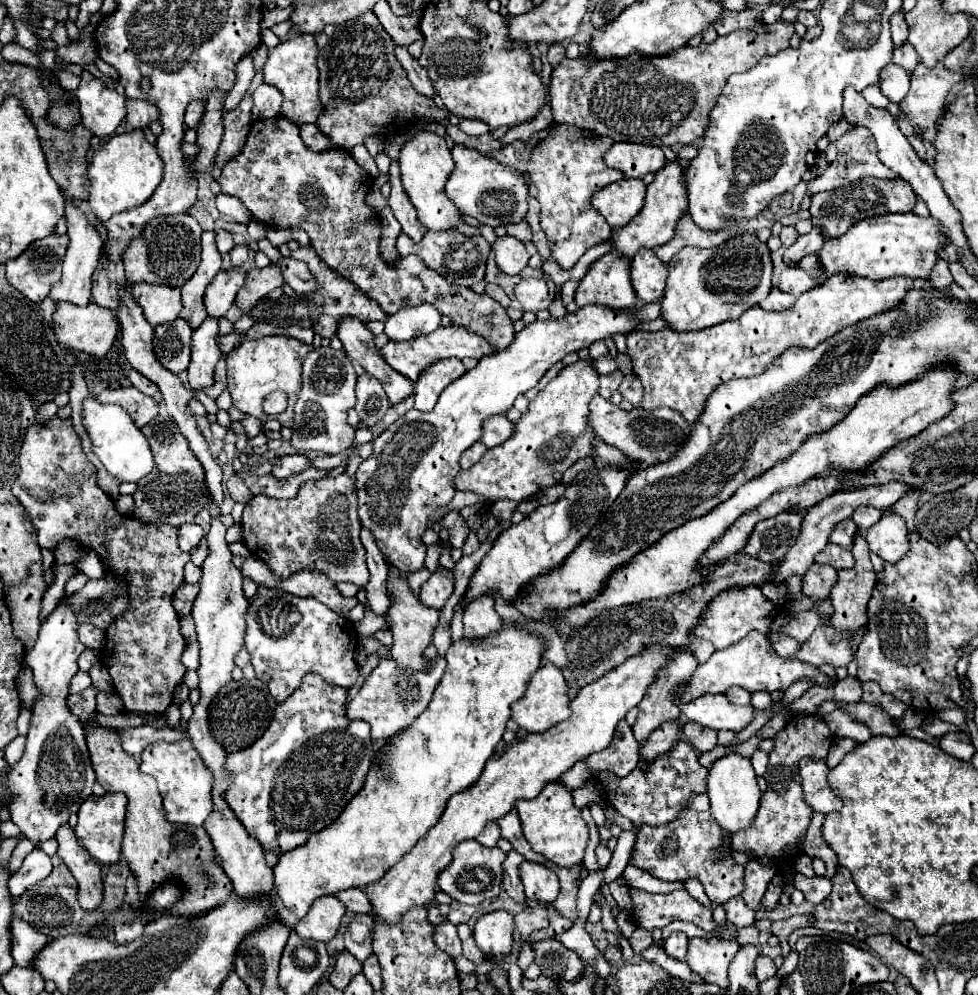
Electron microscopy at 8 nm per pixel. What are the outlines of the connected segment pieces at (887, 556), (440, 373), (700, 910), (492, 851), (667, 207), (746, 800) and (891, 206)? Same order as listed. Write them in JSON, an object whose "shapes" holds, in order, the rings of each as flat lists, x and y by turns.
{"shapes":[[[895,514,883,516,871,530,865,532,865,540,869,548,877,548,877,554,885,562,899,562,909,550,905,520]],[[447,358,429,366,415,384,415,408,421,412,429,412,439,394,459,376,465,374,465,366,459,358]],[[631,888,631,898,635,902,633,920,645,930,665,928,673,920,693,922,707,932,715,930,711,910,699,904,685,889,659,894]],[[467,840,453,850,453,862,439,874,439,888,447,892,451,898,463,904,479,904,483,900,491,900,501,892,501,862,505,860,505,852,499,848,485,848,477,840]],[[675,158,673,162,667,162,659,172,655,172,655,180,647,186,643,210,627,226,613,230,611,234,613,250,617,250,621,256,631,258,641,248,657,250,659,246,667,244,675,236,675,226,679,218,687,212,687,190,683,190,683,174,685,170,681,168,679,158]],[[727,754,719,758,707,774,707,796,711,800,711,818,719,822,723,832,737,834,741,830,747,830,755,820,761,798,751,762,739,754]],[[863,178,861,182,849,184,847,188,837,188,831,192,819,192,811,196,811,222,813,226,823,226,823,238,839,238,847,232,855,222,871,216,881,216,889,212,911,212,917,198,907,182,897,180,879,180,879,178]]]}

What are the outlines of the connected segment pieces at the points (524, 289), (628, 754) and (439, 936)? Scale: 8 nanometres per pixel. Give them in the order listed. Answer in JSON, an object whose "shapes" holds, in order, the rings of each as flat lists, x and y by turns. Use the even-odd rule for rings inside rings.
{"shapes":[[[537,278,521,280,515,286,515,296,521,302,521,306,523,306,525,312,527,310,529,312,539,312,539,310,549,308,549,304,551,304,545,280,537,280]],[[621,720,619,726,615,728,615,736,611,746,607,746,605,750,587,756,587,764,591,768,591,774,595,774,597,770,607,770,607,772,615,772,617,776,627,776,639,760,639,744,633,738,631,726]],[[443,922,435,930,435,944,445,950,451,958,461,956,461,940,457,936,457,928,451,922]]]}

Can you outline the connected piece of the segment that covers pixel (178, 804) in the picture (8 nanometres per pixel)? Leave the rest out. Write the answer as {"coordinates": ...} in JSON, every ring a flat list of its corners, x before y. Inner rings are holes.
{"coordinates":[[189,740,181,742,155,742,147,746,141,754,141,772,149,774,157,780,161,798,163,798,163,810,165,816,171,822,181,822,181,824,193,824,201,826,205,818,213,810,211,802,211,784,213,776,205,768,203,760,199,758,197,750]]}

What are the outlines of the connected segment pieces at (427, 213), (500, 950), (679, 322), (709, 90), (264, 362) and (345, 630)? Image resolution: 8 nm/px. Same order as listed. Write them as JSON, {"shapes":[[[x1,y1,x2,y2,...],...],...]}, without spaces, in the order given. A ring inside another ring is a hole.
{"shapes":[[[421,132,413,140,409,140,401,154,399,154,399,166,401,166,401,178,403,178,403,188,409,194,413,206,417,208,419,222,431,231,445,231,457,228,463,224,465,214,447,198,443,186,455,168,451,152,445,144,445,140,433,132]],[[499,910,485,914,477,920,473,938,485,956,509,954,513,948,513,932,515,932,513,916,505,910]],[[739,234,731,238,727,244,719,248,683,248,679,254,675,254,669,262,669,278,665,286,665,294,661,300,661,318,671,326,671,330,679,332,691,332,691,330,703,330,713,324,719,324,723,320,735,320,751,306,759,304,763,298,767,298,771,286,771,258,767,244,759,242,753,234]],[[759,22,751,30,735,30,727,36,719,36,713,44,701,42,697,48,683,46,681,50,675,50,665,56,629,54,623,58,565,58,553,70,549,84,549,104,553,112,553,122,579,126,599,136,609,136,615,142,639,142,651,146,693,144,707,132,709,114,731,72,745,72,753,68,763,56,779,54,779,50,789,48,789,38,793,34,795,28,791,24]],[[265,336,261,340,245,340,235,350,227,354,227,382,229,382,229,394,233,398,233,406,237,406,243,414,255,416,259,420,269,420,269,416,263,412,263,400,275,392,281,390,289,398,289,406,283,414,277,416,281,426,293,426,293,406,295,398,299,398,301,390,301,366,303,358,311,352,311,344,299,342,289,336]],[[269,592,261,600,263,602,257,604,265,610,247,612,245,648,251,656,257,678,267,684,271,696,277,702,289,698,301,686,301,678,307,672,317,672,325,682,347,688,357,682,359,668,353,660,357,632,351,622,315,598,299,598,277,592,273,596]]]}

